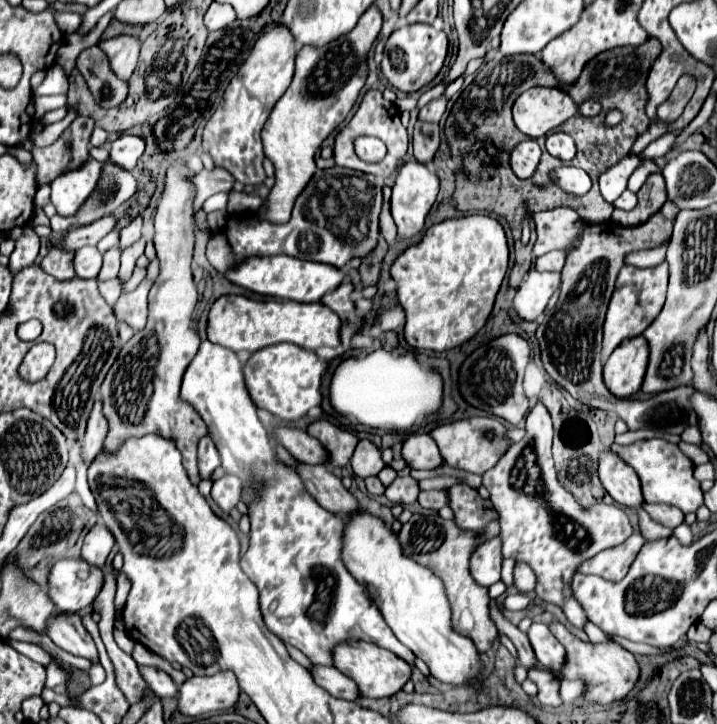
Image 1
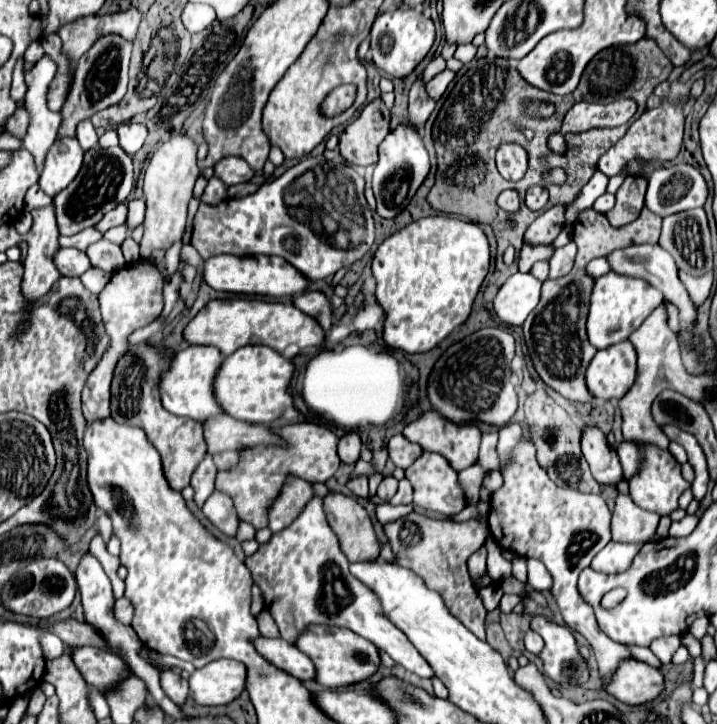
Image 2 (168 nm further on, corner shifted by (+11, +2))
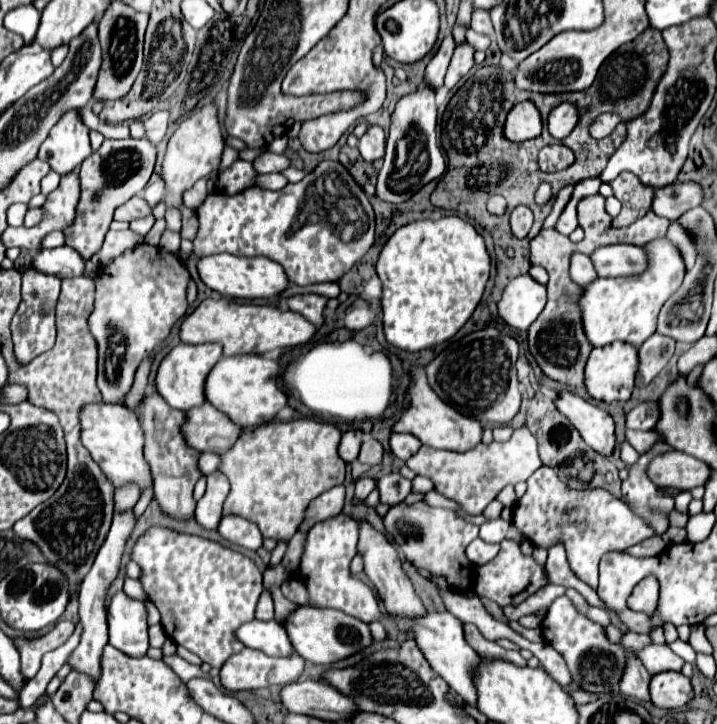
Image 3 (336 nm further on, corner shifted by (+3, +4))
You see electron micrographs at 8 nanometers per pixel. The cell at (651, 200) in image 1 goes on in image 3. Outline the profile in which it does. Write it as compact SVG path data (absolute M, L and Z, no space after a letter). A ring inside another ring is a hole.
M624 171L610 183L610 187L614 197L622 203L622 211L612 219L612 227L628 227L648 213L654 199L654 189L642 185L636 175Z

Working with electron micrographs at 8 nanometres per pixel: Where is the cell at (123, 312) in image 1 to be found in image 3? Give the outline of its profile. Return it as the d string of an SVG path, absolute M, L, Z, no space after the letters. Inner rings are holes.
M140 243L106 263L94 277L96 297L88 329L98 343L98 389L104 401L120 403L130 391L138 365L162 343L172 325L186 315L190 275L176 253Z

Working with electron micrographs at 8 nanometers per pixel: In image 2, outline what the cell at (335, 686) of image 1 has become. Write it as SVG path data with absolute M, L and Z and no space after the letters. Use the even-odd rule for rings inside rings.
M256 639L256 649L260 655L264 655L270 663L274 663L278 669L284 669L286 673L298 677L300 681L314 681L314 665L308 655L300 653L294 645L282 641L282 639Z

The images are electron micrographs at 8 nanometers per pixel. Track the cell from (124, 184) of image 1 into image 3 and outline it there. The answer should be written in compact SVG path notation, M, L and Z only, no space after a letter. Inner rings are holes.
M106 139L98 151L94 151L88 159L84 159L80 167L82 195L74 223L68 229L64 229L66 245L72 247L74 251L80 251L84 259L96 255L112 223L114 209L126 203L130 197L138 195L146 187L154 171L154 163L156 163L156 145L150 143L148 139L124 139L124 141Z

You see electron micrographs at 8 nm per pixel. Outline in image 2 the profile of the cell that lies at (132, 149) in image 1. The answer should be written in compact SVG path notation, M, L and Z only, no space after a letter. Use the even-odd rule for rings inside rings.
M136 123L120 125L120 127L118 127L120 147L122 147L128 155L134 155L134 153L144 145L146 133L148 133L148 131L146 131L144 125L136 125Z

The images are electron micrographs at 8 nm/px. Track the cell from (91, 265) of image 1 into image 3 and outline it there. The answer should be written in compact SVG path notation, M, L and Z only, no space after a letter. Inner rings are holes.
M62 245L56 249L40 251L40 255L32 259L32 267L36 267L40 273L56 275L60 279L78 277L84 271L84 259L72 247Z

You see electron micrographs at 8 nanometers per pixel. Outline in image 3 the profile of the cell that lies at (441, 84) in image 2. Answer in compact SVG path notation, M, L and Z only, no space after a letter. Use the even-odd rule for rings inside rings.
M464 41L462 45L458 45L454 49L454 55L452 55L452 61L450 61L450 67L448 67L448 73L446 73L446 79L444 79L444 87L446 89L452 89L472 67L474 67L474 47Z

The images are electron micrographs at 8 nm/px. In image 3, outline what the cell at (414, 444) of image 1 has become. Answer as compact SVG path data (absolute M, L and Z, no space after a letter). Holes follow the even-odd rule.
M392 433L390 437L390 451L402 461L412 457L420 449L420 445L422 443L414 435L408 435L408 433Z

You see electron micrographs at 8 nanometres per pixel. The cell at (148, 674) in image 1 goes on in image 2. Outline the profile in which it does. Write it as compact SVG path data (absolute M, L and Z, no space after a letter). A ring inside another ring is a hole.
M162 671L160 673L160 685L164 689L164 693L176 703L184 703L188 699L188 681L182 679L180 675L172 673L172 671Z

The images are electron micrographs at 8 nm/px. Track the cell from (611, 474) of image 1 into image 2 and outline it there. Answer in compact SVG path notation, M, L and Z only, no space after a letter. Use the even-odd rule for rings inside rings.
M586 427L582 433L582 453L594 479L600 485L618 485L624 481L622 465L614 447L606 441L606 435L598 427Z

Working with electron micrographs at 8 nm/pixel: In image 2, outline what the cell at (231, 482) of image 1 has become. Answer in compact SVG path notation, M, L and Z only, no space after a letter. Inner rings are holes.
M214 489L212 497L208 497L208 501L202 505L204 515L226 535L234 535L236 527L238 527L238 515L234 511L232 499L226 493L220 493L218 489Z

